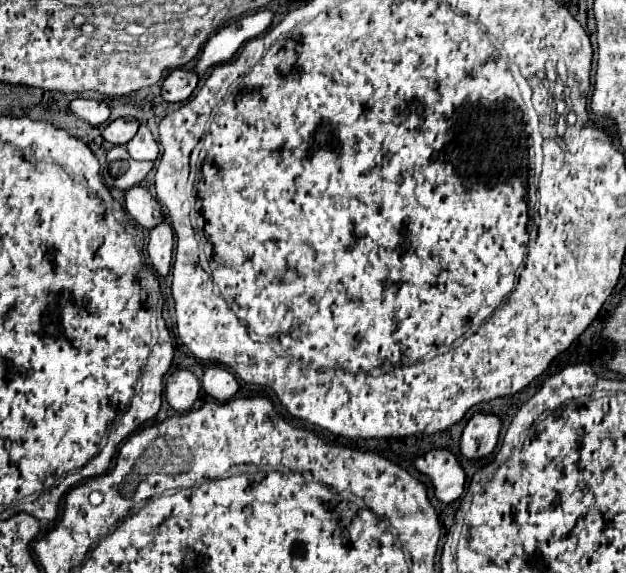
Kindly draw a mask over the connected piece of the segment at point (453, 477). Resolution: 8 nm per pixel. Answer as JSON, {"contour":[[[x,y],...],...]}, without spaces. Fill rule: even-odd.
{"contour":[[[445,447],[431,449],[415,459],[415,467],[431,479],[435,495],[443,503],[453,503],[455,499],[461,497],[465,485],[465,473],[453,451]]]}

